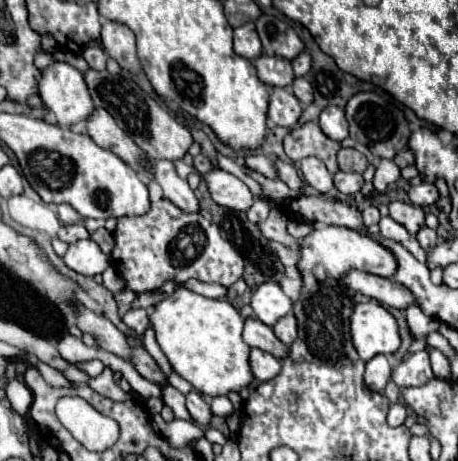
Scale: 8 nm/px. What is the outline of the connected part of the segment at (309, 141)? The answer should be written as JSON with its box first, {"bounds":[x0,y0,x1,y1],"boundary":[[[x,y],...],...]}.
{"bounds":[284,123,340,173],"boundary":[[[304,123],[300,127],[294,127],[284,139],[284,149],[292,161],[314,155],[326,163],[330,173],[338,171],[336,153],[340,151],[340,143],[328,139],[318,123]]]}

